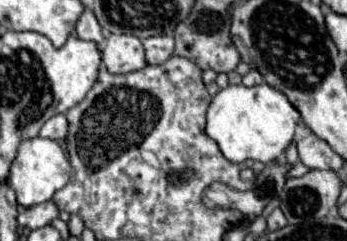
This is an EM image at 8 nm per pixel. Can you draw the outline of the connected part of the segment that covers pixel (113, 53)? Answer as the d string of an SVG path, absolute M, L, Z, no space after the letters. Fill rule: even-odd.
M111 35L105 41L101 57L109 73L131 73L147 65L145 49L141 45L141 39L135 35Z

